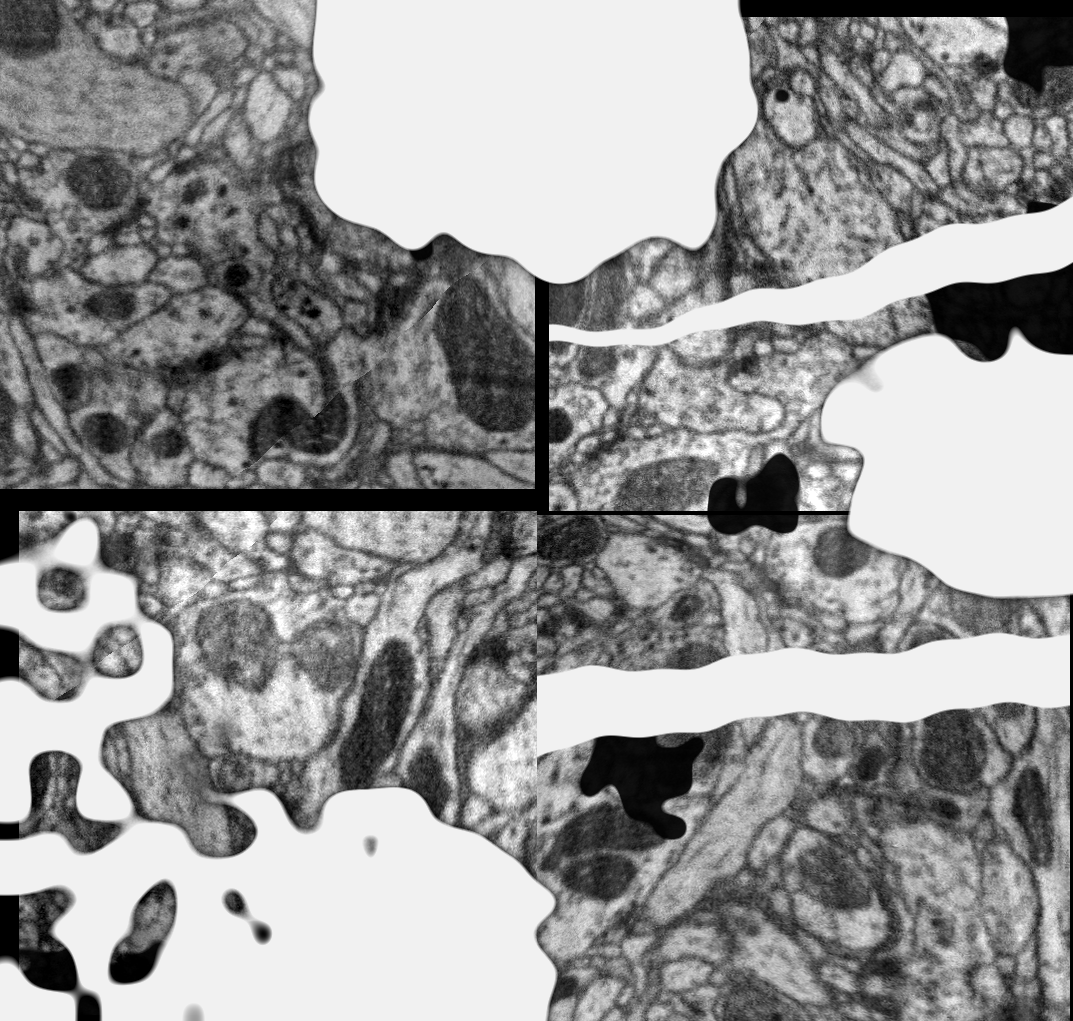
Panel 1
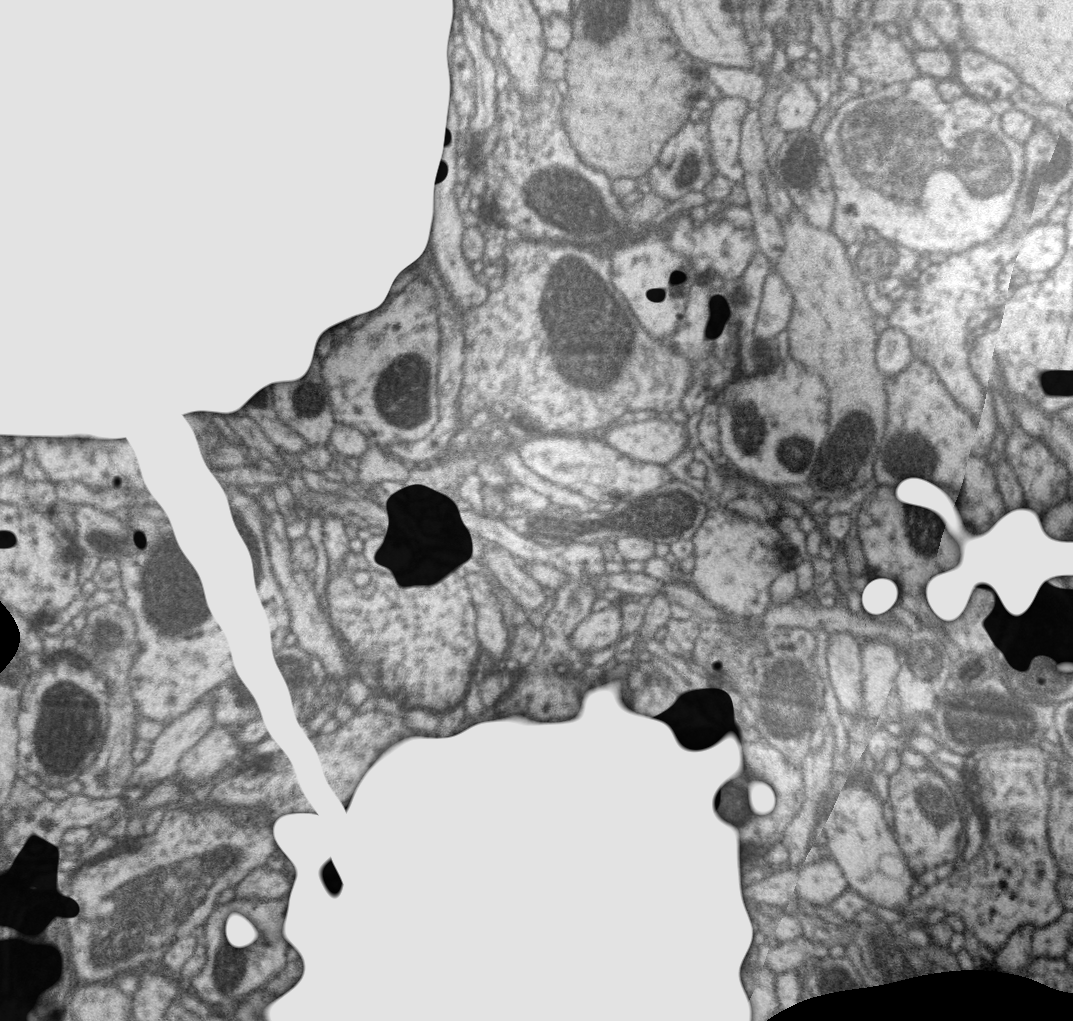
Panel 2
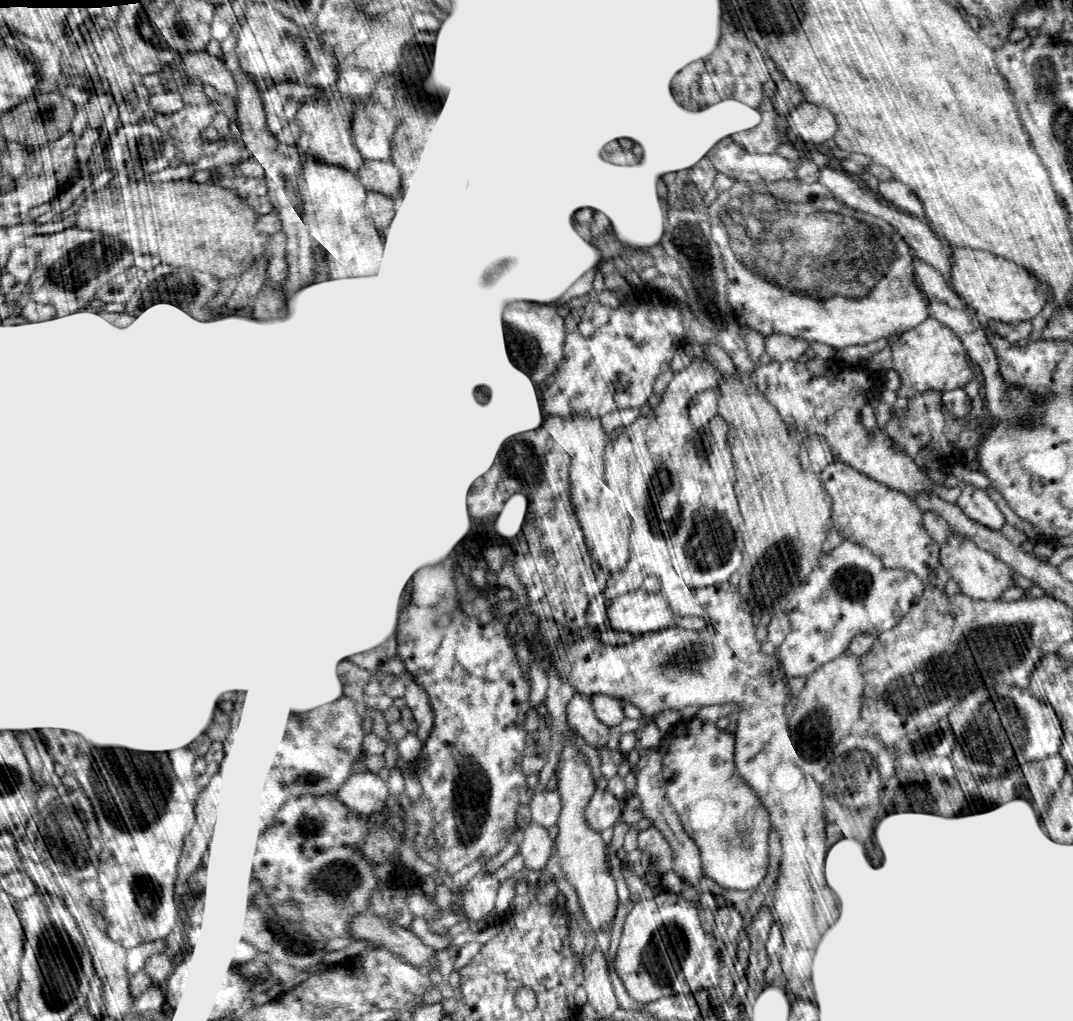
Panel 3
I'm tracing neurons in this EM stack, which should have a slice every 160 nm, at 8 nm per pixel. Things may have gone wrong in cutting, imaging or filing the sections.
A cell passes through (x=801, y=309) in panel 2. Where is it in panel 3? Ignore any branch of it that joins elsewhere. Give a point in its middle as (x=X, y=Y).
(x=786, y=521)

